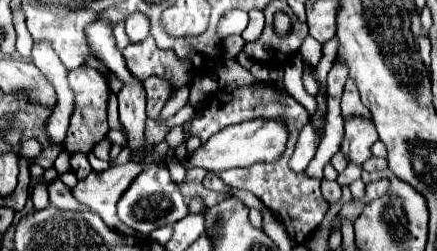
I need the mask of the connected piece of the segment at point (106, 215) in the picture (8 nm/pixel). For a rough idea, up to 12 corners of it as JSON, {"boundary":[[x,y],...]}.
{"boundary":[[146,163],[112,165],[78,181],[72,195],[98,213],[110,229],[134,235],[116,217],[116,205]]}

